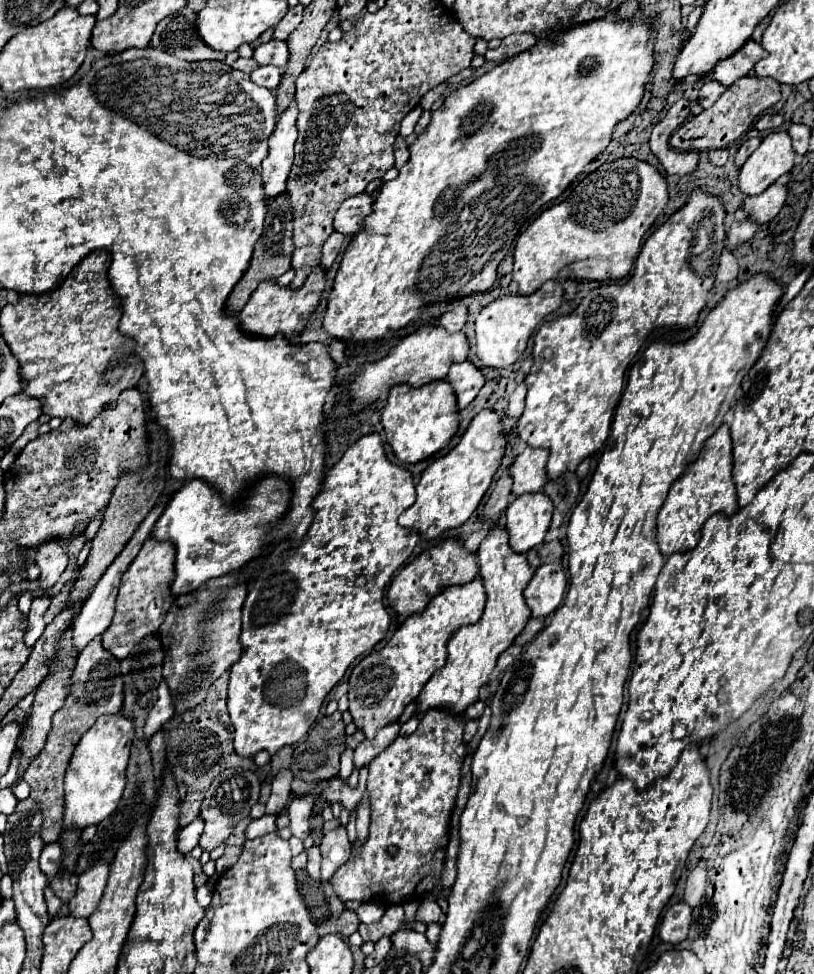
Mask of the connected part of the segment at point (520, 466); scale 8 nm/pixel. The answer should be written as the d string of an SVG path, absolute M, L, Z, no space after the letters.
M525 447L511 465L513 475L513 493L525 495L541 491L541 487L547 483L547 457L549 449L533 449Z

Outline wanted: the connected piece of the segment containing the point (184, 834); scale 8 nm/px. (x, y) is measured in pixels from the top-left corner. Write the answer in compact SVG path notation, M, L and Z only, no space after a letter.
M197 817L193 823L179 829L179 845L177 847L181 853L189 853L197 845L197 841L203 833L203 825L205 825L205 821L201 817Z

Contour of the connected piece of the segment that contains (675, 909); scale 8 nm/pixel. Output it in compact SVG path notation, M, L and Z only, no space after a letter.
M679 901L667 909L663 915L661 927L659 927L659 937L665 943L679 943L687 937L691 923L691 907L685 901Z

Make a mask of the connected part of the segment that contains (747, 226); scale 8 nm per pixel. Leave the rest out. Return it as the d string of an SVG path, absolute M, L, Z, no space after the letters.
M737 209L737 213L733 215L733 223L729 227L727 239L725 239L725 249L729 251L737 249L741 243L749 241L755 235L755 231L757 231L757 223L749 221L743 209Z

